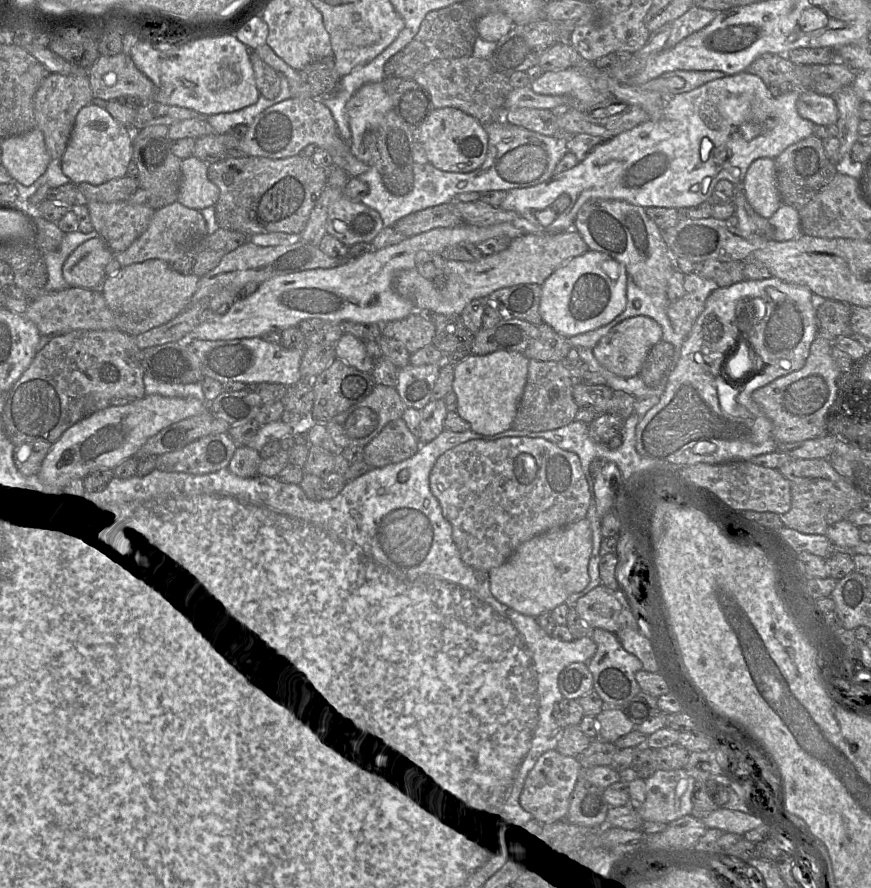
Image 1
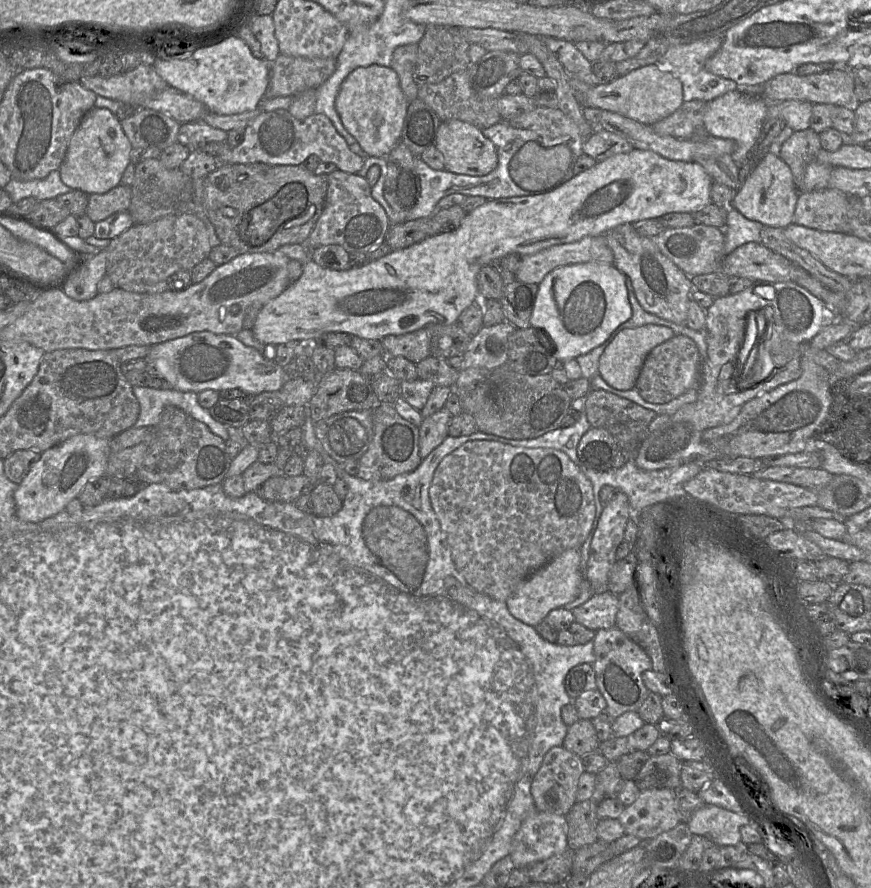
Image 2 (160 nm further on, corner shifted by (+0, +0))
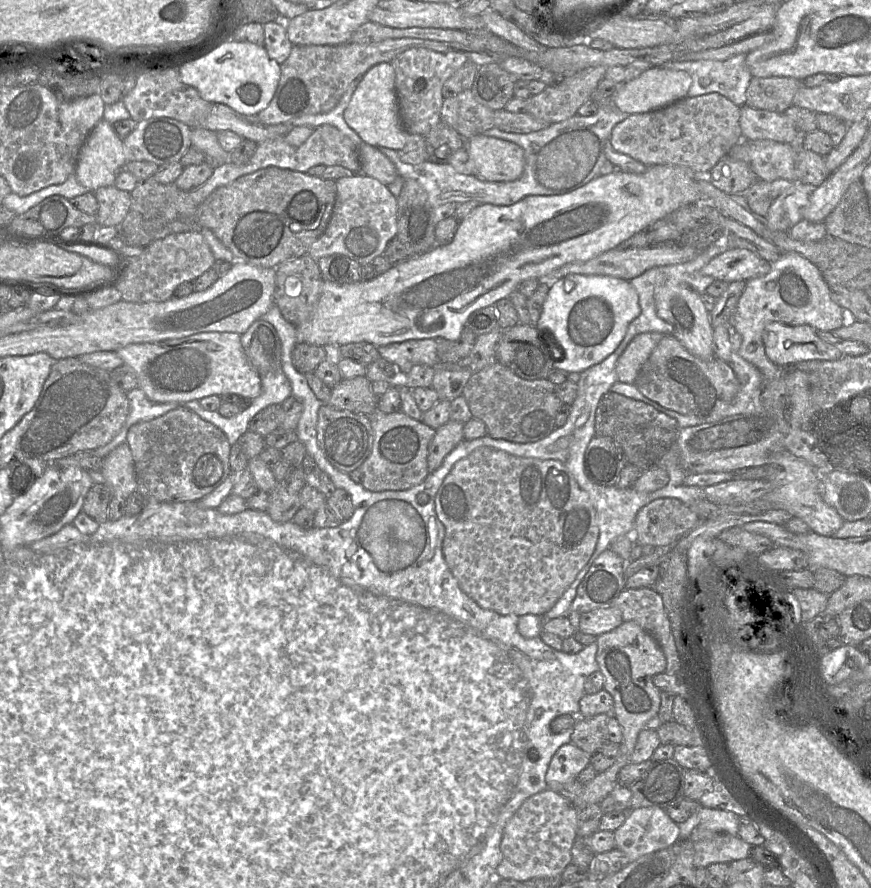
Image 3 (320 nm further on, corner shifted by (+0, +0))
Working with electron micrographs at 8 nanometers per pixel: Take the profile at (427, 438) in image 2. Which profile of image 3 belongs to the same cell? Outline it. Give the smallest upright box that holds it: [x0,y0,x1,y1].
[427,419,464,473]

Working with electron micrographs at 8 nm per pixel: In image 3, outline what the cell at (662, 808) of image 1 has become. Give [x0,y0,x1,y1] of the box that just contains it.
[614,807,679,863]

